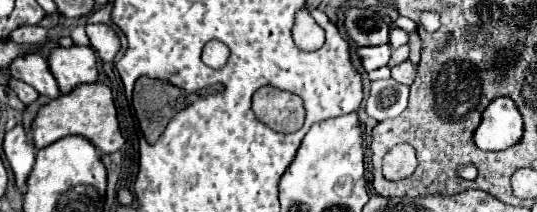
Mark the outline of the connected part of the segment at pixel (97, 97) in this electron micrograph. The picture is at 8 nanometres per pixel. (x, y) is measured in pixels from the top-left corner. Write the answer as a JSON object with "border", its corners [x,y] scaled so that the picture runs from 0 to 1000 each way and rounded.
{"border":[[[147,396],[136,434],[117,443],[91,491],[76,500],[69,547],[58,575],[61,613],[61,679],[65,698],[84,698],[121,642],[158,642],[177,698],[184,698],[192,726],[210,726],[218,717],[233,660],[225,642],[222,585],[218,585],[218,528],[210,491],[207,425],[196,396]]]}

